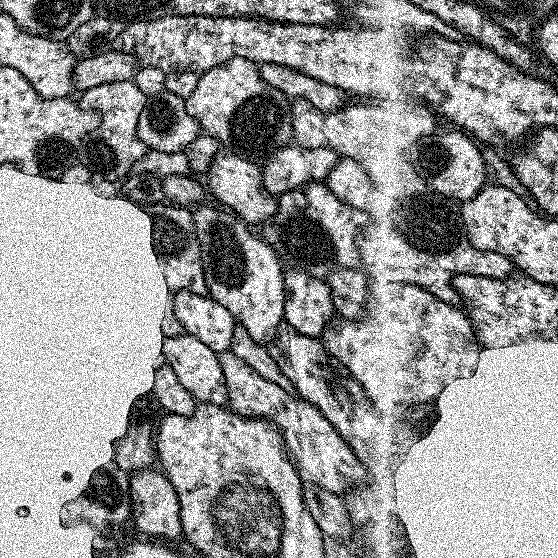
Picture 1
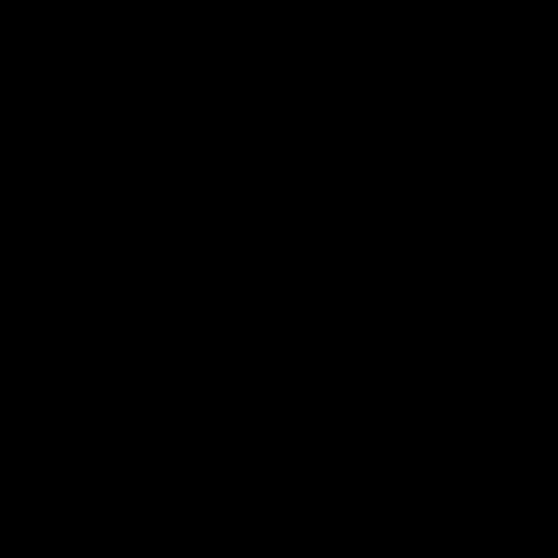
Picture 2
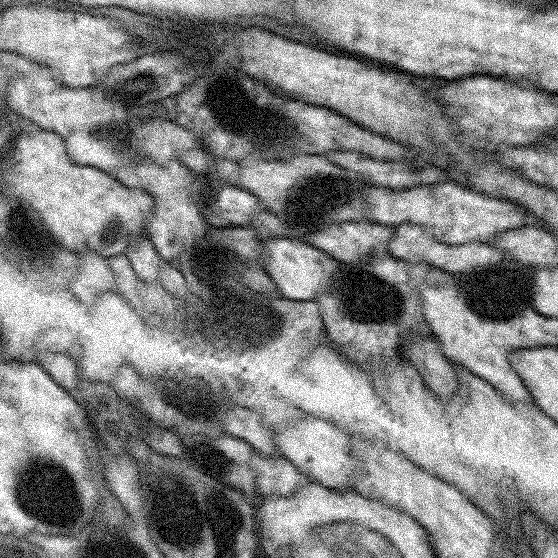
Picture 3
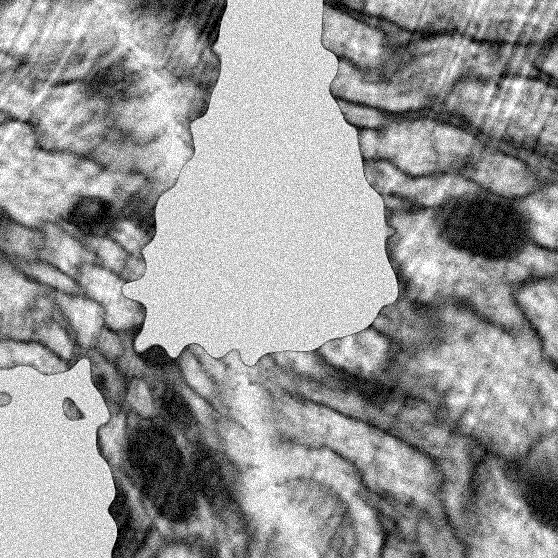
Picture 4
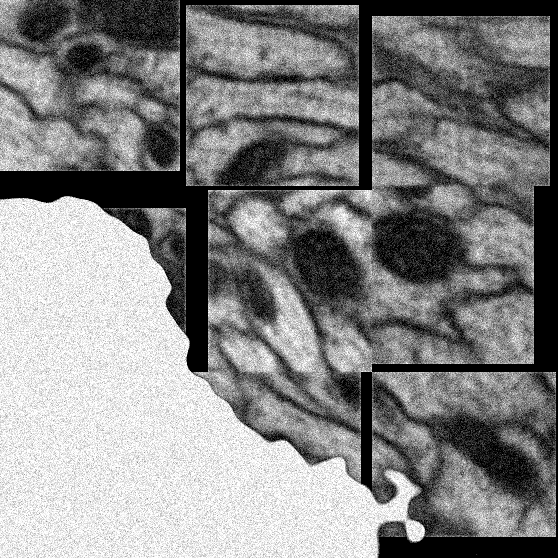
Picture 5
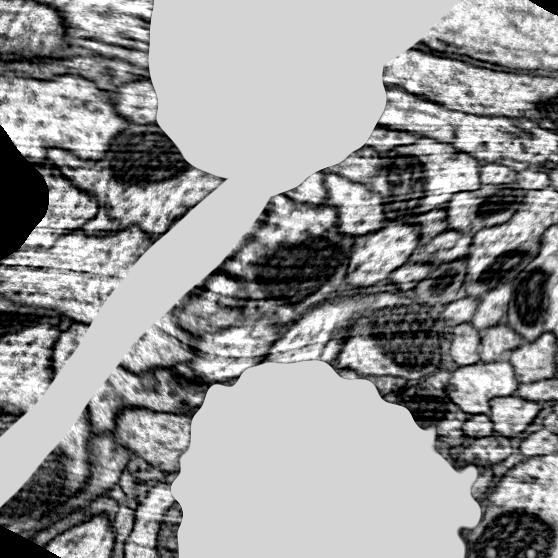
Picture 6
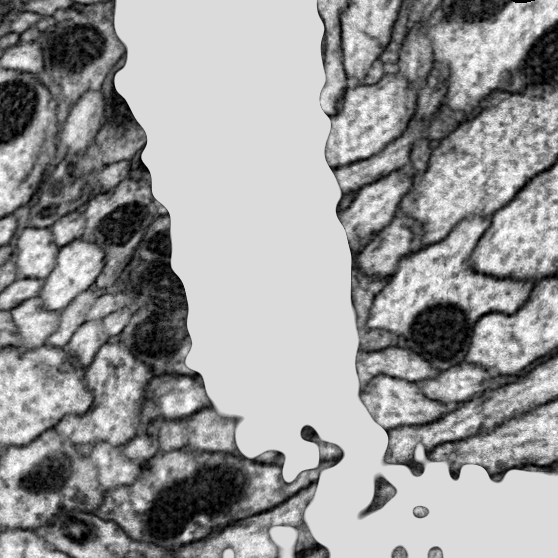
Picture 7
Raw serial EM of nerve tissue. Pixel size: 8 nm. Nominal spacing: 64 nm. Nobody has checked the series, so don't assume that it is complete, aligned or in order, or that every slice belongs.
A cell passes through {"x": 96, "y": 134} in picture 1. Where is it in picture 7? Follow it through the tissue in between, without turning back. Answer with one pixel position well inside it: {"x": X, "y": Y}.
{"x": 120, "y": 384}

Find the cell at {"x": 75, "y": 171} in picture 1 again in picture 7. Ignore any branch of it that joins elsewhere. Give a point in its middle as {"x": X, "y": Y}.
{"x": 87, "y": 340}

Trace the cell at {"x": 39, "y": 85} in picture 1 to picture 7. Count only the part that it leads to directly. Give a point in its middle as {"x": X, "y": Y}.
{"x": 32, "y": 485}

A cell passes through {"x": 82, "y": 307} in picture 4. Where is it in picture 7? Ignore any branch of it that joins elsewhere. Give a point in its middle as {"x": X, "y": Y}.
{"x": 38, "y": 256}

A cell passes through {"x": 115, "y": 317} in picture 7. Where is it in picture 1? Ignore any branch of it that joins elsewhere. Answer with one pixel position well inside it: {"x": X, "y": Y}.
{"x": 102, "y": 191}

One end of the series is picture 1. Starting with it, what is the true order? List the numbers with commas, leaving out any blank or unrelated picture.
1, 5, 6, 4, 3, 7

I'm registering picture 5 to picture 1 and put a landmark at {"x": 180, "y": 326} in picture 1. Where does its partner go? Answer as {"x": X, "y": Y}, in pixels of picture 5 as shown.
{"x": 222, "y": 358}

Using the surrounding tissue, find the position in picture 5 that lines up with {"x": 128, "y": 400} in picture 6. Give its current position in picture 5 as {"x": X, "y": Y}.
{"x": 410, "y": 448}

